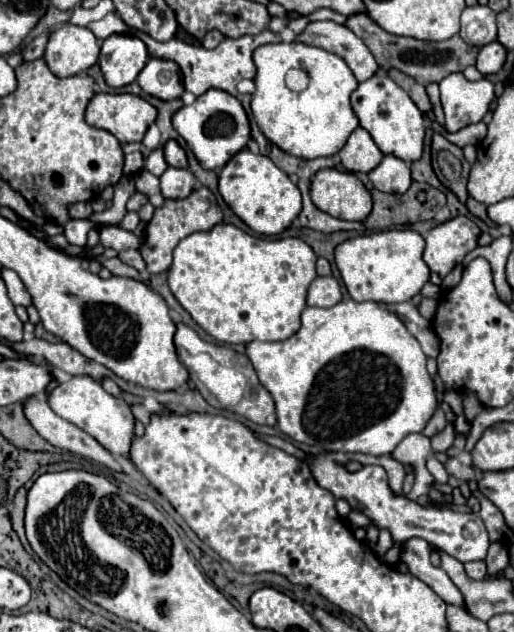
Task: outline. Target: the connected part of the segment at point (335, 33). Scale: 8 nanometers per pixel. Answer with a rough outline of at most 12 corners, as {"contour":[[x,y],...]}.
{"contour":[[309,22],[297,40],[341,56],[359,82],[379,70],[347,26]]}

